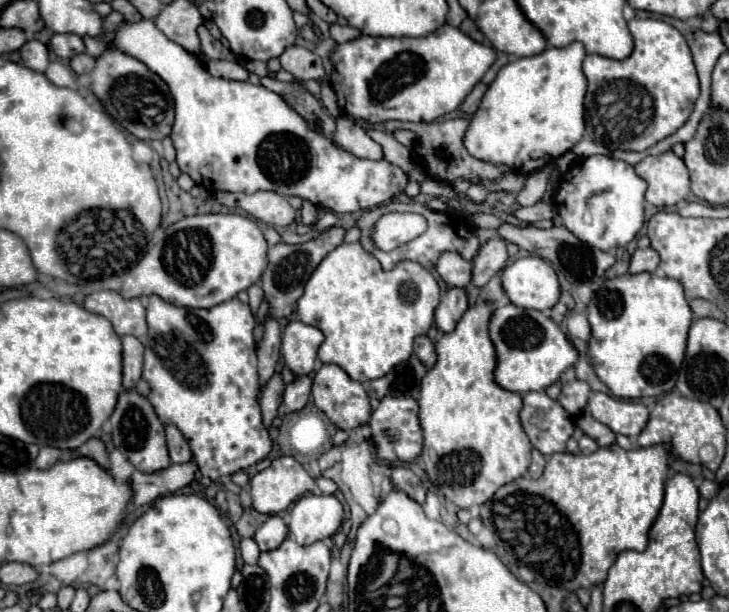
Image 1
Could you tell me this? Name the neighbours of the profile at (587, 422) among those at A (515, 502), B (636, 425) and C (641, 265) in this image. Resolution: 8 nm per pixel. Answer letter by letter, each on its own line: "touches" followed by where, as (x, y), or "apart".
A: touches (607, 446)
B: touches (600, 422)
C: apart

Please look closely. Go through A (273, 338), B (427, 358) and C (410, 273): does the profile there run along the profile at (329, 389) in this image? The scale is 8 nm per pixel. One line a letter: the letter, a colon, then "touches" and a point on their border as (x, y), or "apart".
A: apart
B: apart
C: touches (345, 372)

